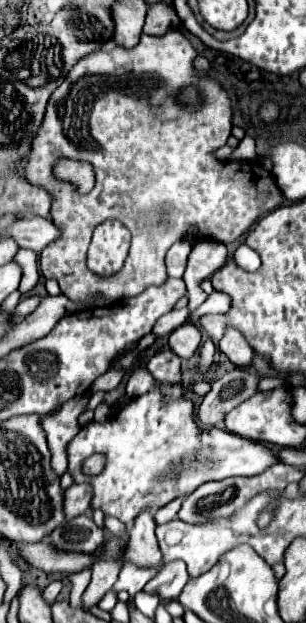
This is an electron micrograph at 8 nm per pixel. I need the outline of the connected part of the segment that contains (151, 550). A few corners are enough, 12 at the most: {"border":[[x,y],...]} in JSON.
{"border":[[143,511],[129,529],[121,563],[153,567],[161,563],[155,519]]}

